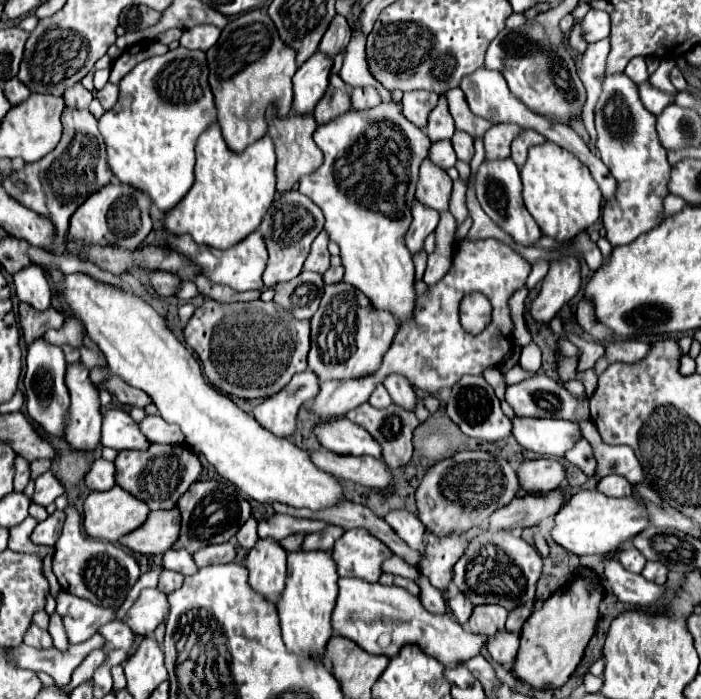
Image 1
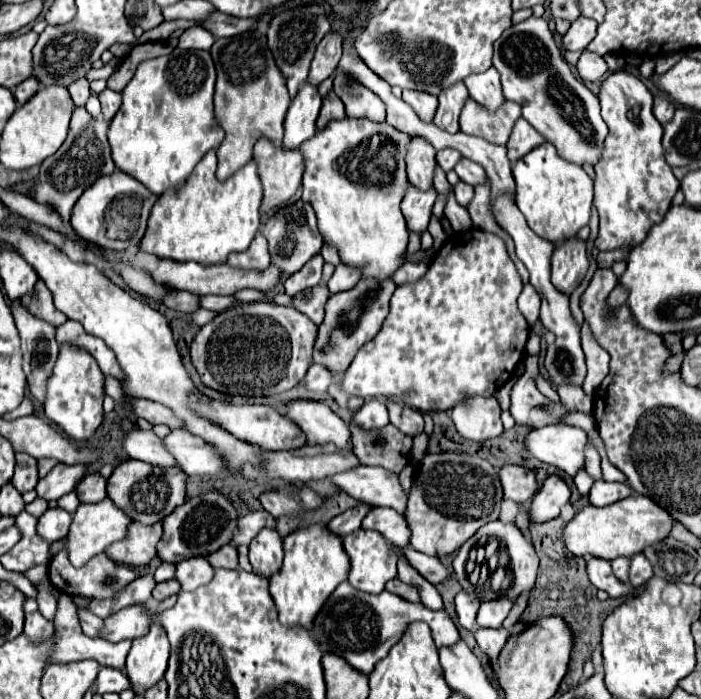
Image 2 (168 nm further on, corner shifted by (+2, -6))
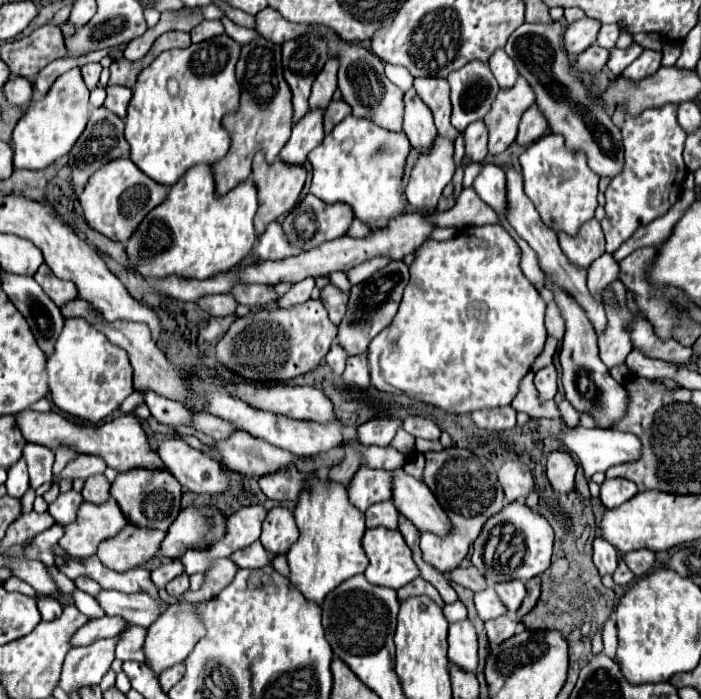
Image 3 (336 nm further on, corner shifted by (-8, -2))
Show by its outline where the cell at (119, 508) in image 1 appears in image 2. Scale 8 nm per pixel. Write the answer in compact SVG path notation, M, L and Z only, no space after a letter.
M104 498L98 504L80 504L72 516L72 526L66 536L66 548L68 548L70 562L74 566L86 564L92 556L104 552L112 542L122 540L128 532L130 522L132 520L128 520L128 514L124 514L124 510L120 510L110 498Z

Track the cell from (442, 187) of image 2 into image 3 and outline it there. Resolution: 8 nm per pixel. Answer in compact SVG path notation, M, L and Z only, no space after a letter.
M416 78L414 88L418 96L424 100L424 104L432 110L434 114L434 124L438 128L438 134L456 138L458 130L450 124L450 86L444 78Z

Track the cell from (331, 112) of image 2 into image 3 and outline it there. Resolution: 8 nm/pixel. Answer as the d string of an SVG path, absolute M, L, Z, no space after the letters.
M344 100L330 102L328 108L324 110L324 134L328 134L338 122L342 122L346 116L350 116L350 106L346 106Z

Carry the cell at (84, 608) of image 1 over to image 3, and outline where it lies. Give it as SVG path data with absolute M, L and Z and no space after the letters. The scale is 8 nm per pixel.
M172 560L168 564L162 564L160 568L156 568L152 572L152 582L156 584L156 588L164 588L172 578L180 576L184 570L182 570L182 562L180 560Z

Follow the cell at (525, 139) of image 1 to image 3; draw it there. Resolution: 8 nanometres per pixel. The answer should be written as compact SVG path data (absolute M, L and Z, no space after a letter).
M534 104L534 106L530 106L530 110L526 110L526 114L522 114L516 142L520 146L528 146L528 144L536 142L546 132L546 128L548 128L546 118L542 118L542 112Z

